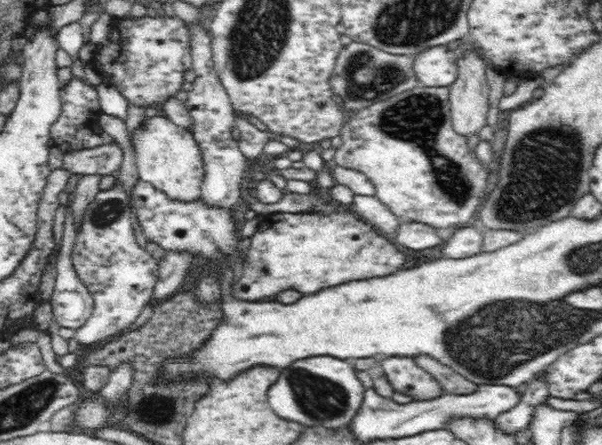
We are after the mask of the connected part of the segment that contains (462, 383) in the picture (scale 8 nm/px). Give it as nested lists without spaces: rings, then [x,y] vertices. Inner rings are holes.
[[[416,355],[414,361],[418,366],[430,373],[446,393],[470,395],[470,393],[476,391],[477,383],[466,379],[463,375],[435,361],[435,359],[430,358],[429,355]]]

